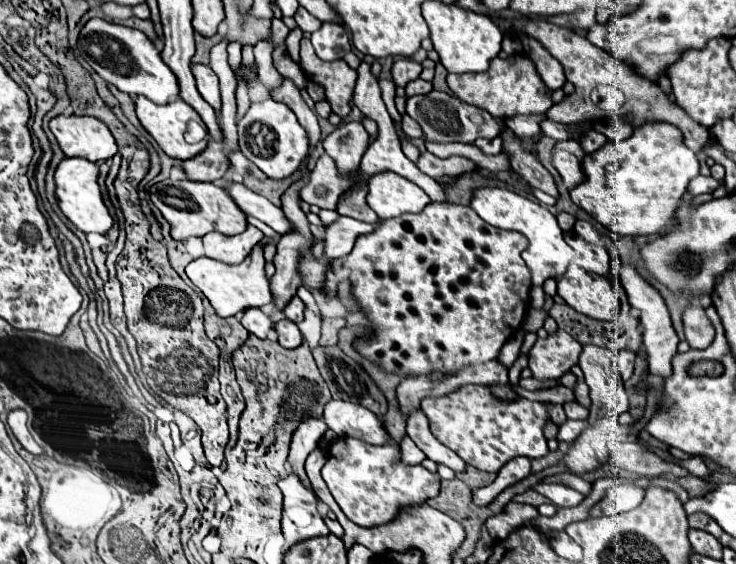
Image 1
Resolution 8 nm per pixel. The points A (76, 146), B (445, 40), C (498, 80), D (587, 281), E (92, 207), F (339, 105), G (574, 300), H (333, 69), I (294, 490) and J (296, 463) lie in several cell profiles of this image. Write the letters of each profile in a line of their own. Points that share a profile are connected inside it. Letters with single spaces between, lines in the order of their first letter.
A
B
C
D G
E
F H
I
J

